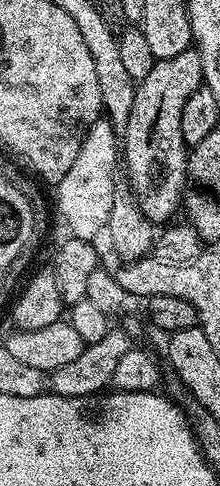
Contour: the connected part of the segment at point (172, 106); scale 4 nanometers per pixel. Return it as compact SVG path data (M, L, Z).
M191 47L180 51L180 55L172 55L172 59L155 60L152 71L144 75L144 79L134 86L132 111L128 115L128 123L124 130L124 173L130 176L129 192L138 202L140 211L151 223L166 223L174 212L179 212L184 201L184 190L187 188L186 159L188 146L184 143L184 135L180 131L180 115L184 111L184 103L196 90L203 88L202 64L197 49Z

